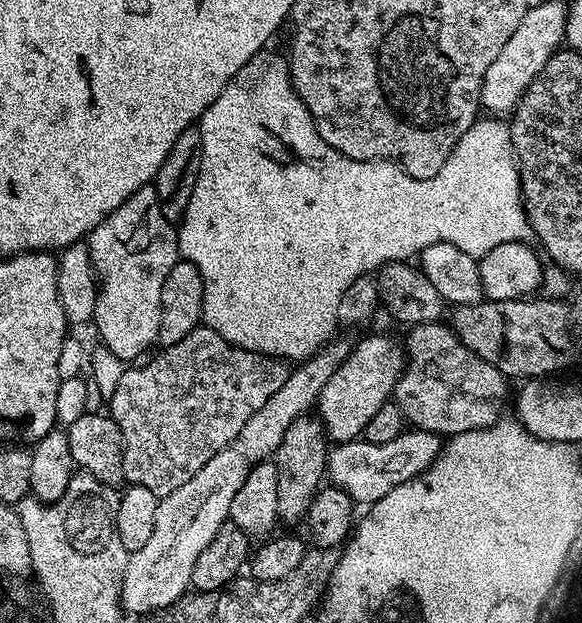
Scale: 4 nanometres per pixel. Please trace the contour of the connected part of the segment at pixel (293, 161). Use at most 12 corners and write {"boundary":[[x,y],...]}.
{"boundary":[[290,65],[204,110],[202,324],[301,362],[356,278],[531,235],[509,127],[332,150]]}

